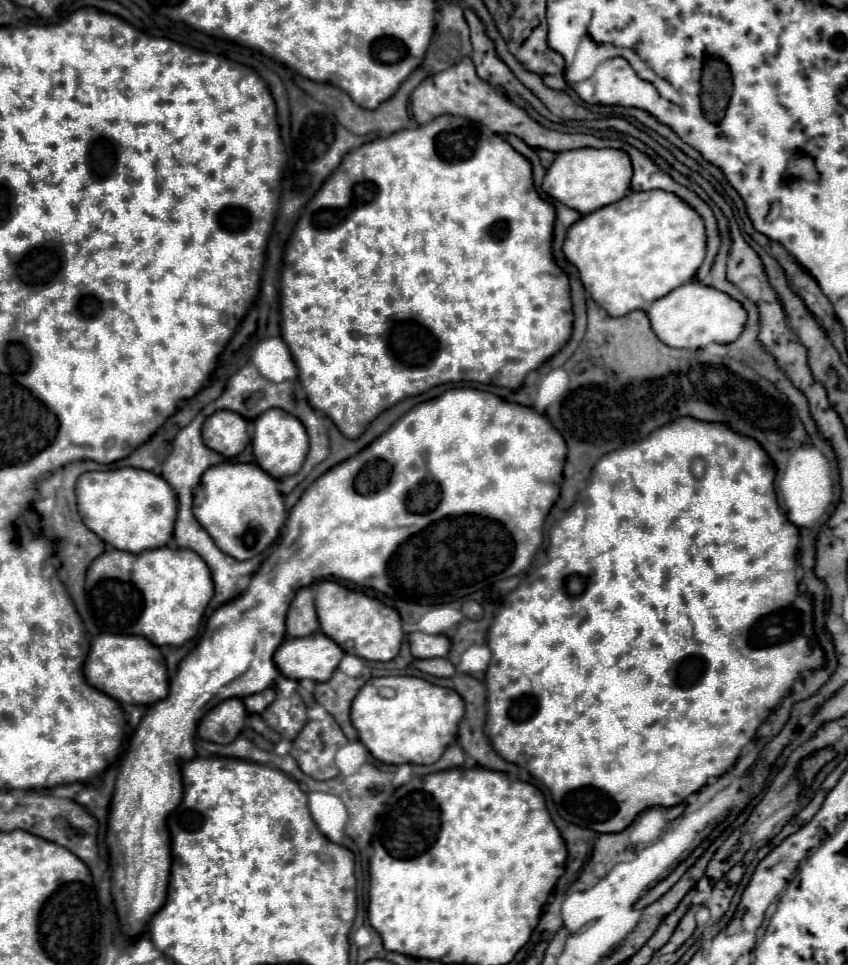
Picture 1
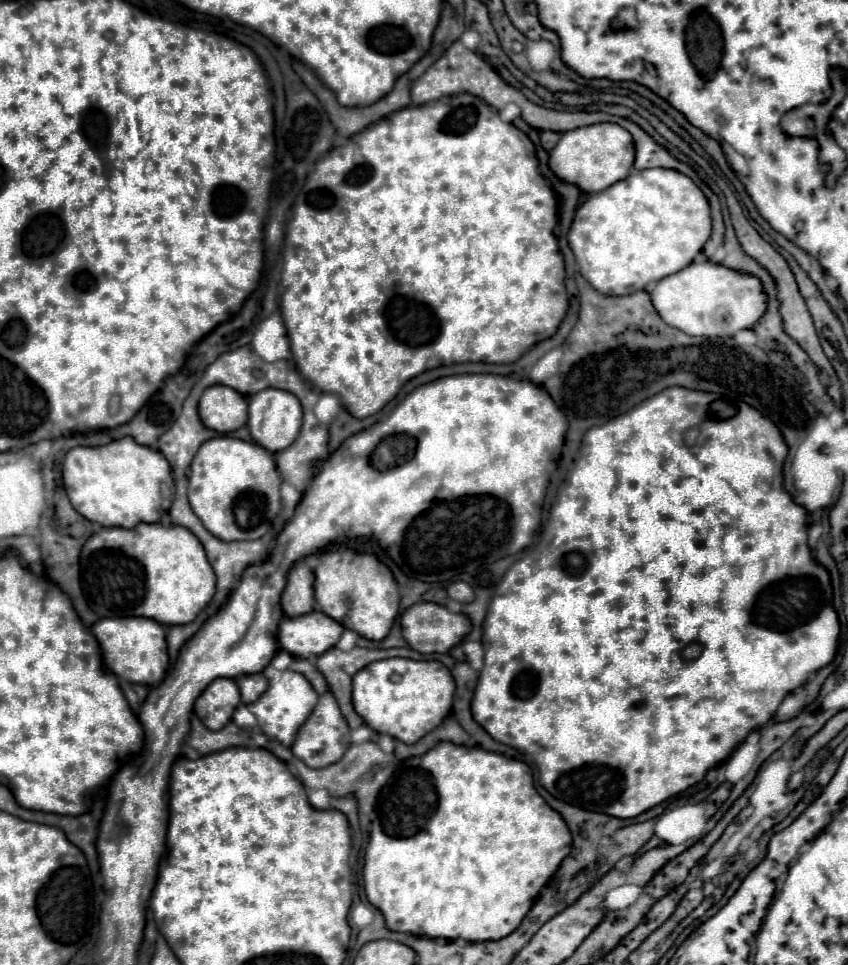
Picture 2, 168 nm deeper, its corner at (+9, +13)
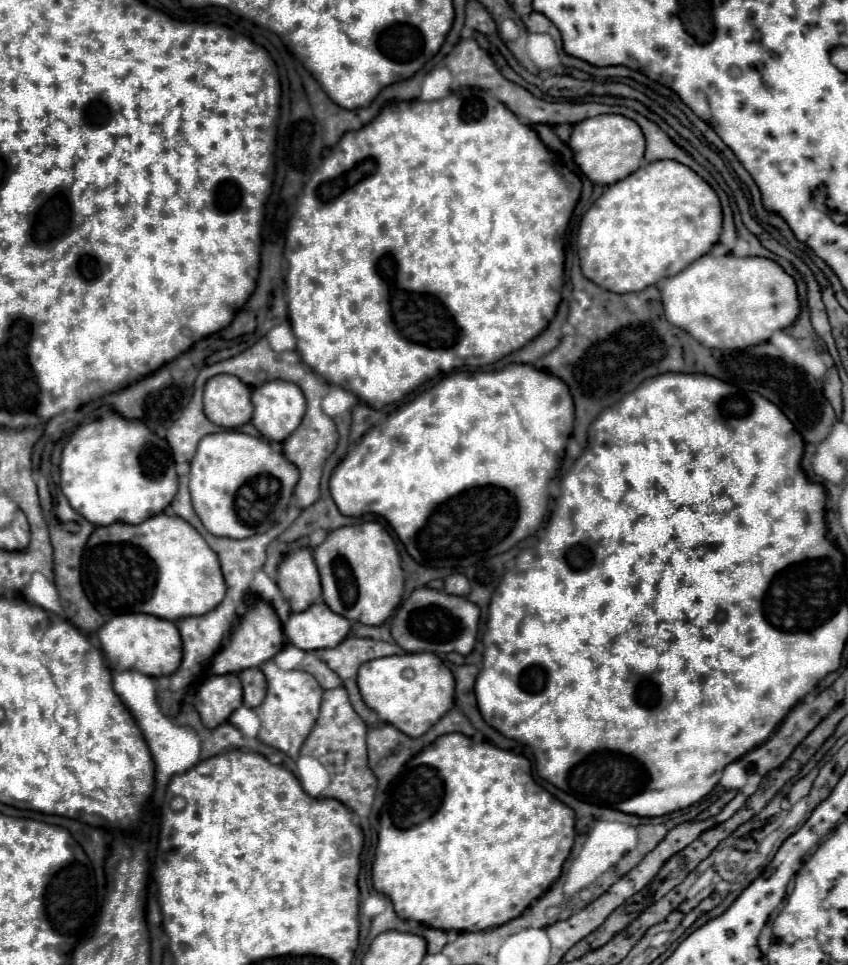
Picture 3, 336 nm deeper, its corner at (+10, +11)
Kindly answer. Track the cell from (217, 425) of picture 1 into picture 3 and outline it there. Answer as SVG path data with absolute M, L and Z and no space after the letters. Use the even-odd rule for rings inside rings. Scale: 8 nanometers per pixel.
M221 374L205 384L205 416L223 428L239 428L251 420L251 388L239 378Z

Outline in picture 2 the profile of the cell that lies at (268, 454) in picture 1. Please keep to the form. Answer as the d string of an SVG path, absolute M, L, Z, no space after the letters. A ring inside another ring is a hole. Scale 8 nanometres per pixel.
M266 388L262 392L256 392L248 398L248 430L252 434L252 438L268 448L270 452L280 452L284 448L288 448L288 444L292 444L292 440L296 440L298 432L300 432L300 424L302 424L302 406L300 400L286 390L278 390L278 388Z

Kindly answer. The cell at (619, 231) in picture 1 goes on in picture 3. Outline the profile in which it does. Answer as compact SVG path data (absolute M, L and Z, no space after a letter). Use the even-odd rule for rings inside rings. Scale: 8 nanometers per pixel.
M671 160L645 164L625 180L611 184L581 218L577 234L581 272L587 280L609 292L639 292L647 286L657 284L661 278L679 274L691 262L705 256L719 240L721 220L723 216L717 194L691 168Z

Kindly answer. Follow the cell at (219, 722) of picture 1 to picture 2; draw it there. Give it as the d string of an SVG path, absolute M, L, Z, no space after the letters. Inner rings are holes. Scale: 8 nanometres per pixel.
M216 678L196 700L194 712L196 716L210 728L224 728L236 706L240 704L240 690L232 678Z

